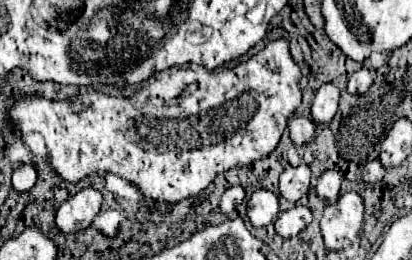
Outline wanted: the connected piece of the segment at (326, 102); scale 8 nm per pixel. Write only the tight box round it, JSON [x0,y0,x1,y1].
[312,84,340,122]

